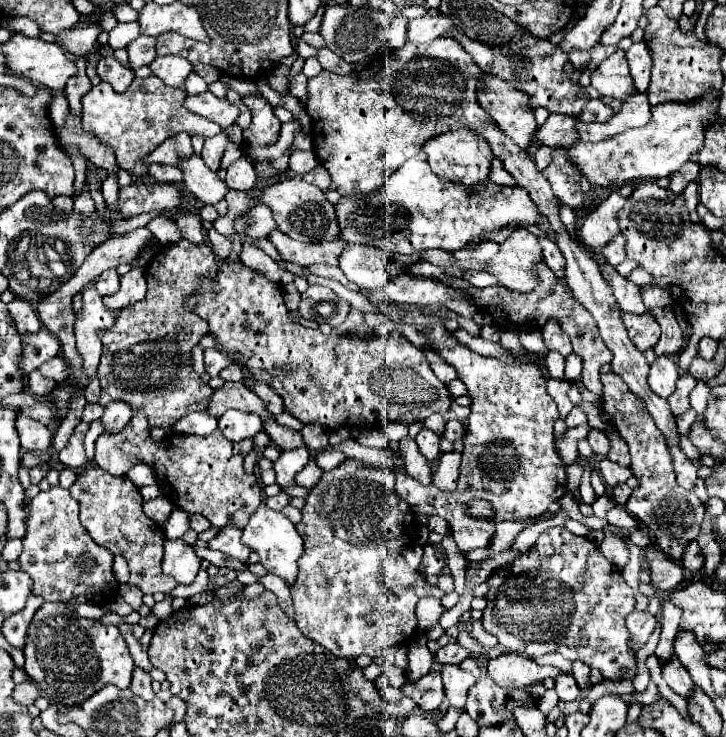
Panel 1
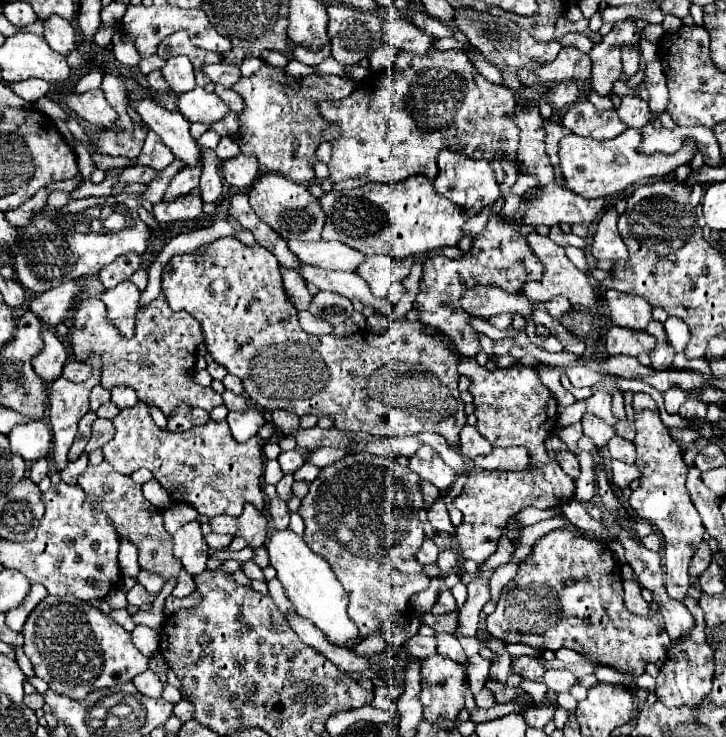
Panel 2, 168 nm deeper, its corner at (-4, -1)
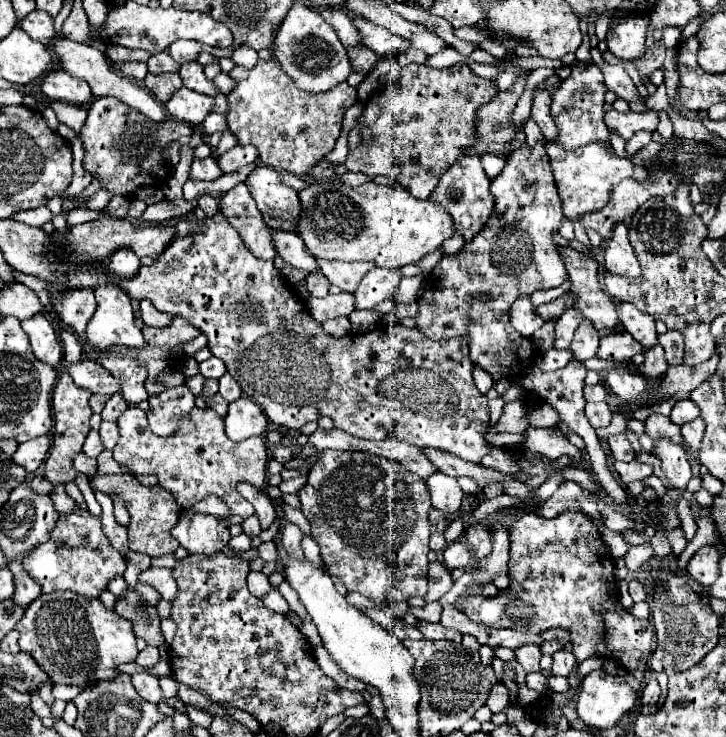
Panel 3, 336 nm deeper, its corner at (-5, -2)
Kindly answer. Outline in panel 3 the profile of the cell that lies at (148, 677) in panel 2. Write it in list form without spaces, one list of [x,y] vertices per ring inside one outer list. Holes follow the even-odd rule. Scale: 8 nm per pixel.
[[[146,671],[132,675],[132,685],[138,691],[138,695],[142,699],[146,699],[146,701],[158,703],[162,699],[162,689],[158,685],[158,677],[154,677],[154,675],[146,673]]]

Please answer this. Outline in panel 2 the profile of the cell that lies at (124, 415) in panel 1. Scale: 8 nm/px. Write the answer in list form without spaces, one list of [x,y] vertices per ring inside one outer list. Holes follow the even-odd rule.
[[[113,388],[111,390],[111,400],[117,404],[119,410],[131,408],[139,402],[137,396],[135,396],[135,390],[131,390],[131,388]]]

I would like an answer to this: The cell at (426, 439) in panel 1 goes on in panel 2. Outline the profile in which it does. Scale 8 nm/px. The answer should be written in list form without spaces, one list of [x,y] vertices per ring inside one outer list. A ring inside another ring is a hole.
[[[423,444],[409,458],[409,468],[417,472],[423,480],[437,486],[441,492],[445,492],[455,482],[455,476],[457,476],[429,444]]]

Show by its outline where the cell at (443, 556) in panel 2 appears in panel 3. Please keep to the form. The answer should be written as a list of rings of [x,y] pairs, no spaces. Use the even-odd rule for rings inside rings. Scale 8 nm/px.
[[[454,541],[450,543],[444,553],[444,563],[448,569],[456,569],[456,567],[466,567],[470,561],[472,561],[472,553],[470,553],[470,547],[464,543],[464,541]]]

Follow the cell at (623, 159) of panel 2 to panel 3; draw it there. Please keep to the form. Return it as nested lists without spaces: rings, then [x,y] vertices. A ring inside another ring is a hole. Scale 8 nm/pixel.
[[[546,143],[546,153],[550,157],[550,165],[554,171],[554,181],[562,199],[564,217],[576,221],[578,217],[598,211],[610,201],[610,191],[622,179],[644,179],[644,167],[634,165],[628,157],[610,155],[604,145],[584,145],[574,151],[564,151],[556,143]]]

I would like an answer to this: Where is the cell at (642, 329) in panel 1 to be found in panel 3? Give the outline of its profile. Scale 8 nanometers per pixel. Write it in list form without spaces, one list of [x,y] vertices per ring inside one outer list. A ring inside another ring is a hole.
[[[626,331],[622,333],[606,333],[600,337],[600,347],[596,357],[602,361],[630,361],[636,353],[644,353],[640,343],[632,339]]]

